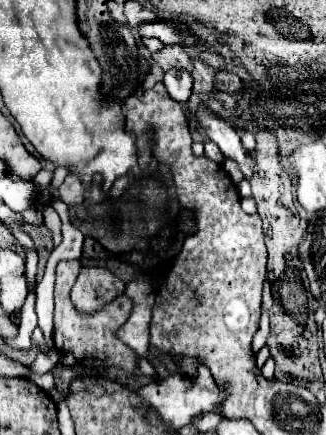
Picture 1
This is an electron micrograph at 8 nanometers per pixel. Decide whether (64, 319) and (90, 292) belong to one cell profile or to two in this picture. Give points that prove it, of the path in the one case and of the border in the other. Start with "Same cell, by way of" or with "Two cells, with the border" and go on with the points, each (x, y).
Two cells, with the border (86, 267), (81, 270), (77, 281), (70, 287), (70, 301), (78, 313), (86, 315), (95, 314), (95, 312), (103, 310), (117, 296), (125, 293)

